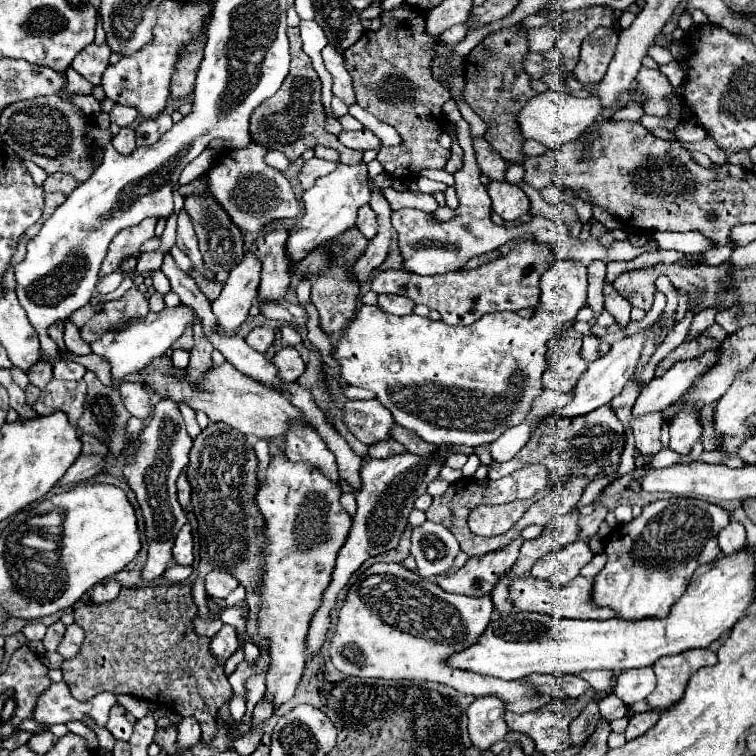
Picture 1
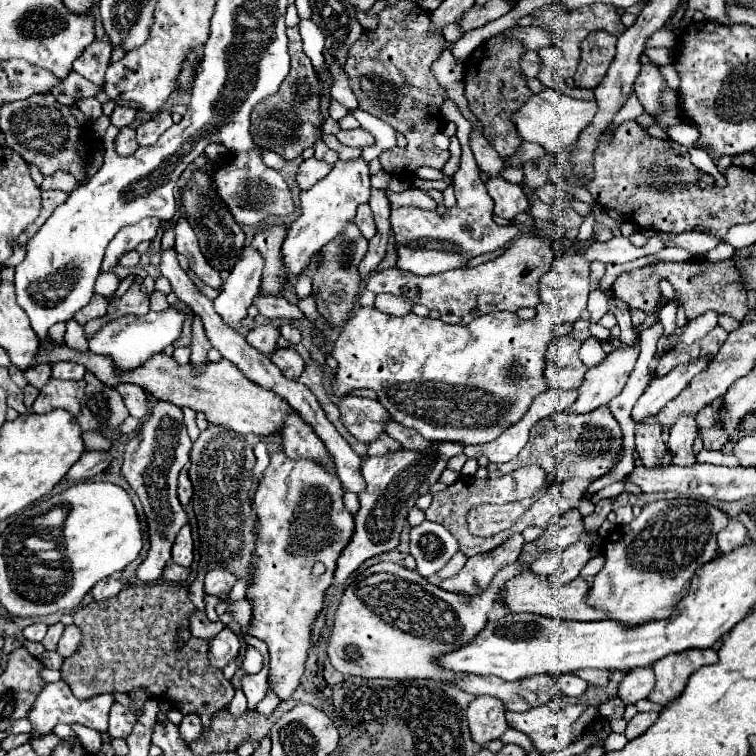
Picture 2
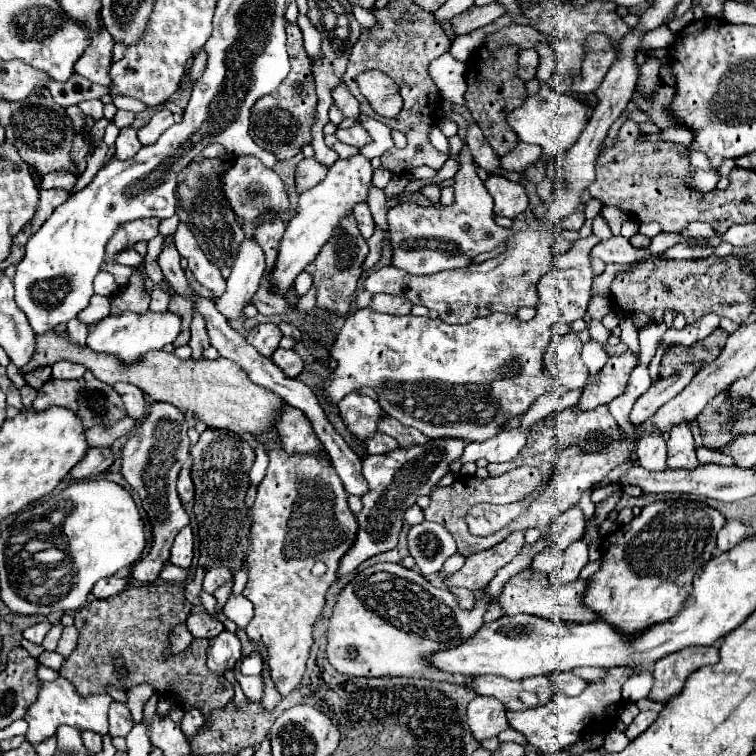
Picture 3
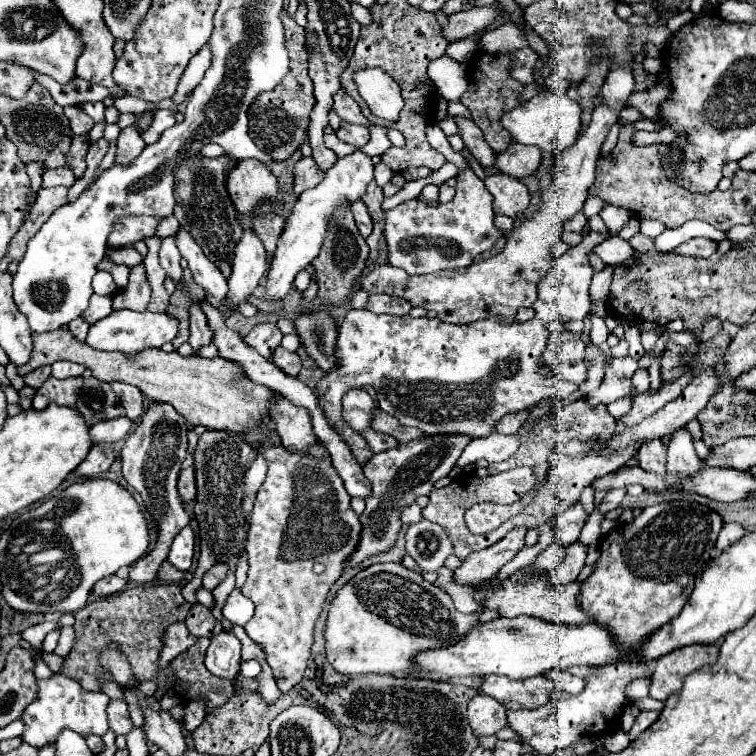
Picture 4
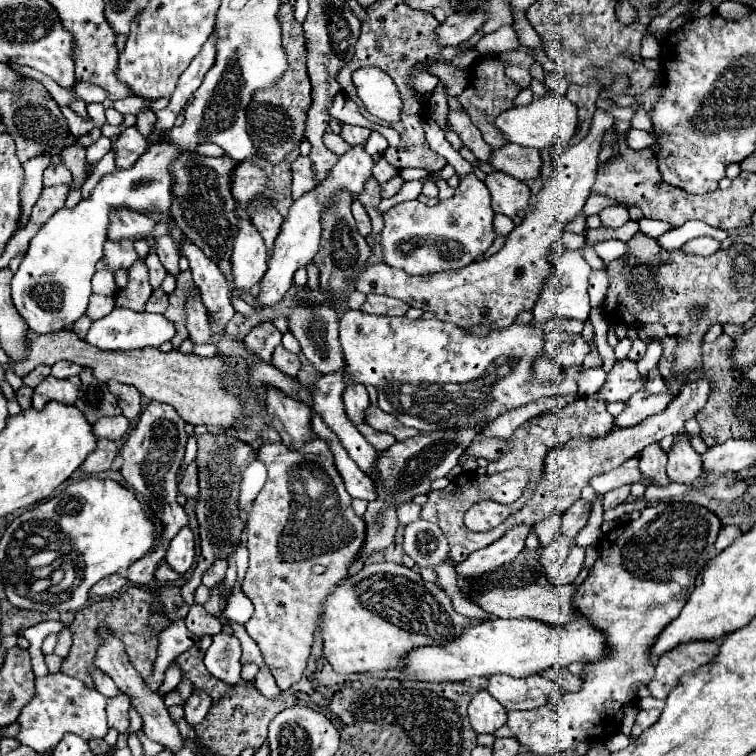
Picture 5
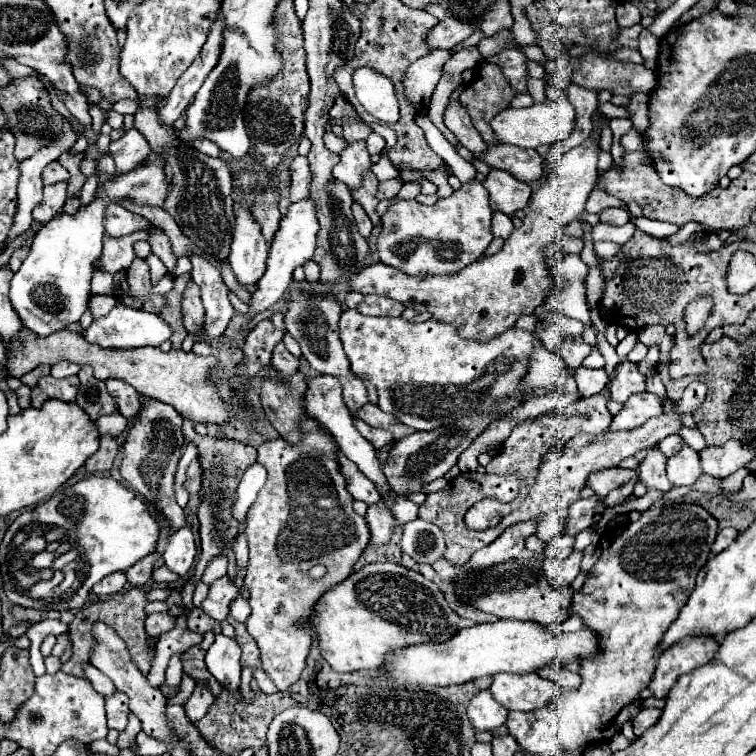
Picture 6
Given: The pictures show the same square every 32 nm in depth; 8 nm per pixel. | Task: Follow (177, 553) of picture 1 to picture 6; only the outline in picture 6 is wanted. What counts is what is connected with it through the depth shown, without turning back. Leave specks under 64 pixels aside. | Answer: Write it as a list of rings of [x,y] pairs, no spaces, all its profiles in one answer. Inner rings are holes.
[[[180,528],[176,534],[170,536],[168,540],[168,546],[162,554],[166,566],[176,572],[178,576],[184,576],[192,562],[194,562],[194,556],[196,556],[196,544],[194,544],[194,536],[190,532],[190,528]]]

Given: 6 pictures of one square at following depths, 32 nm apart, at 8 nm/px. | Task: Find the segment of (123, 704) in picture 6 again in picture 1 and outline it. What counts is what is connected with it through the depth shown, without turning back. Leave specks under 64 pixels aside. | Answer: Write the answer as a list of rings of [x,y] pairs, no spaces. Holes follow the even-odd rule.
[[[120,704],[112,706],[112,710],[110,710],[110,720],[108,720],[106,728],[108,728],[118,740],[128,740],[130,734],[132,734],[134,724],[136,724],[134,716],[132,716],[124,706],[120,706]]]

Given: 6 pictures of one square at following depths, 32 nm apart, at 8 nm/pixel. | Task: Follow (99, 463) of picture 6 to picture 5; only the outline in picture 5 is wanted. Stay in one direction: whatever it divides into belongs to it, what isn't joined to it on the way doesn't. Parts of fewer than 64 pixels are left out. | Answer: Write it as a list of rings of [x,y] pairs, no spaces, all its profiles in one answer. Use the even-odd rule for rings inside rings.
[[[100,442],[98,448],[88,454],[88,458],[82,462],[82,466],[78,470],[86,476],[100,474],[110,468],[114,458],[116,458],[116,444],[114,442]]]

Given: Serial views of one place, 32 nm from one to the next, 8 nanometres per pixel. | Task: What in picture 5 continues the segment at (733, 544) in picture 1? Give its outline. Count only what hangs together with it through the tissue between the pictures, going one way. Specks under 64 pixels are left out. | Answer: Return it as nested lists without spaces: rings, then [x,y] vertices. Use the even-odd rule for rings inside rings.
[[[724,526],[722,530],[720,530],[720,534],[718,534],[718,540],[716,540],[716,544],[714,544],[714,548],[718,550],[718,552],[722,552],[724,548],[728,548],[736,538],[740,538],[744,532],[738,528],[738,526]]]

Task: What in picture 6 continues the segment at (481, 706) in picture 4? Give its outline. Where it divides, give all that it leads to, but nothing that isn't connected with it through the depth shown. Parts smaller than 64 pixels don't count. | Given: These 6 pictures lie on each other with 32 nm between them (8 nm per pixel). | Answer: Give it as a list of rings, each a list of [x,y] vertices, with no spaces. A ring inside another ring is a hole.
[[[480,690],[468,704],[468,718],[476,732],[494,732],[506,724],[508,710],[500,706],[488,690]]]

